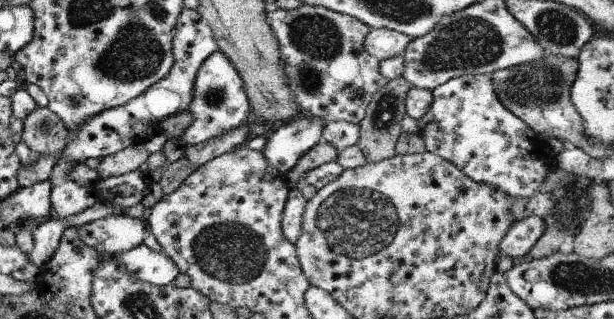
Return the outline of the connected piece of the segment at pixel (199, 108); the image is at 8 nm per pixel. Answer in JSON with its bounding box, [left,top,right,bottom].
[182,52,252,146]

